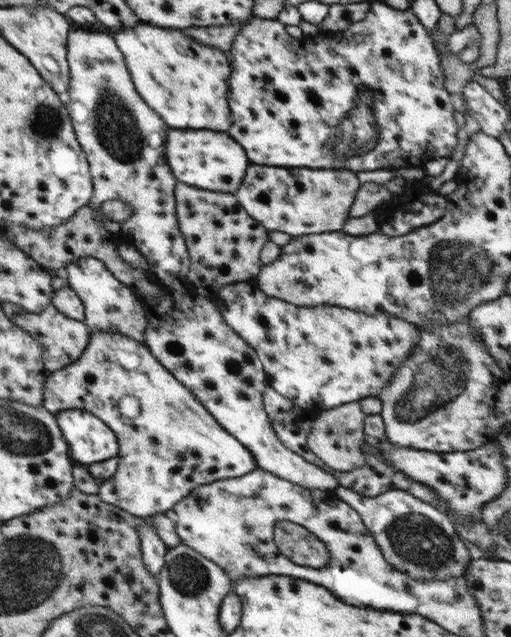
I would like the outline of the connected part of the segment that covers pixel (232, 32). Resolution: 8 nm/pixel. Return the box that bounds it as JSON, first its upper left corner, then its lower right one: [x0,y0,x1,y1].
[183,18,250,51]

